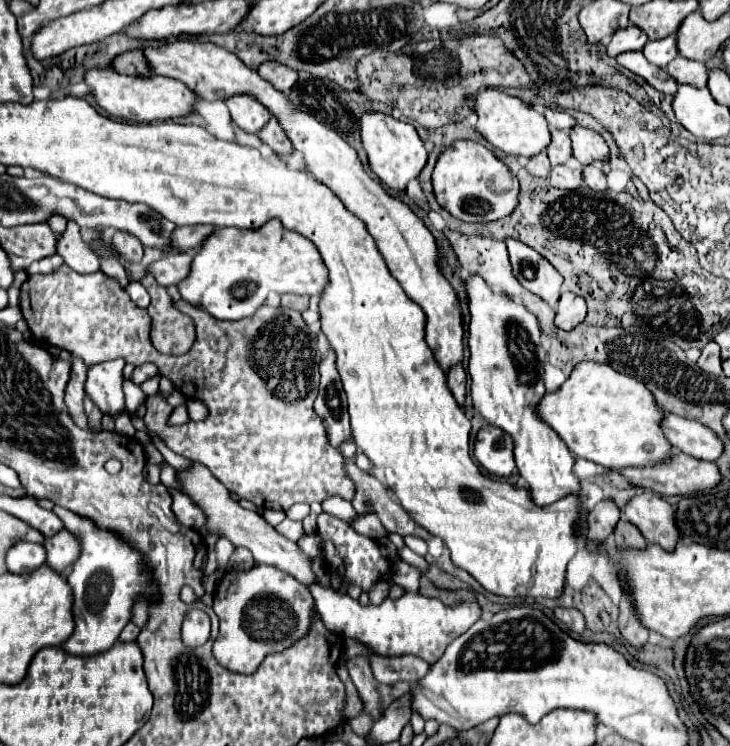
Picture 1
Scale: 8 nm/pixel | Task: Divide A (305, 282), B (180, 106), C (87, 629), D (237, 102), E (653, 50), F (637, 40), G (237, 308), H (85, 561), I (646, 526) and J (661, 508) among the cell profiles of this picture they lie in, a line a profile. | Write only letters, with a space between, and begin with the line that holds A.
A G
B
C H
D
E
F
I J

